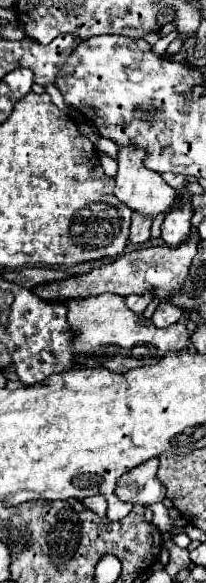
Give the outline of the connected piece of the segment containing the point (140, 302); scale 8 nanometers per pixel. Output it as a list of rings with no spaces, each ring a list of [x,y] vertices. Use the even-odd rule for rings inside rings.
[[[127,295],[125,297],[125,303],[127,303],[127,307],[129,309],[133,309],[133,311],[145,311],[145,307],[151,303],[151,297],[149,295],[143,295],[143,297],[135,297],[135,295]]]

